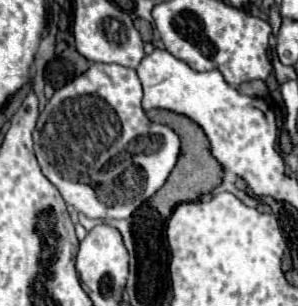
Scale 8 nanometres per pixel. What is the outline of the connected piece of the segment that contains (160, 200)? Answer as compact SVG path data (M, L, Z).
M151 109L151 111L147 111L147 117L153 123L171 127L173 131L177 131L177 135L181 139L181 155L179 155L177 167L171 171L169 179L165 181L165 187L161 187L161 191L157 191L157 195L153 195L153 199L149 199L149 203L153 203L153 207L157 207L157 211L161 211L161 215L169 217L171 211L175 209L175 205L185 203L185 201L195 201L203 193L209 193L215 185L219 185L221 177L223 177L223 169L217 163L217 159L211 157L209 141L205 137L205 133L189 117L173 113L173 111L165 111L165 109Z

